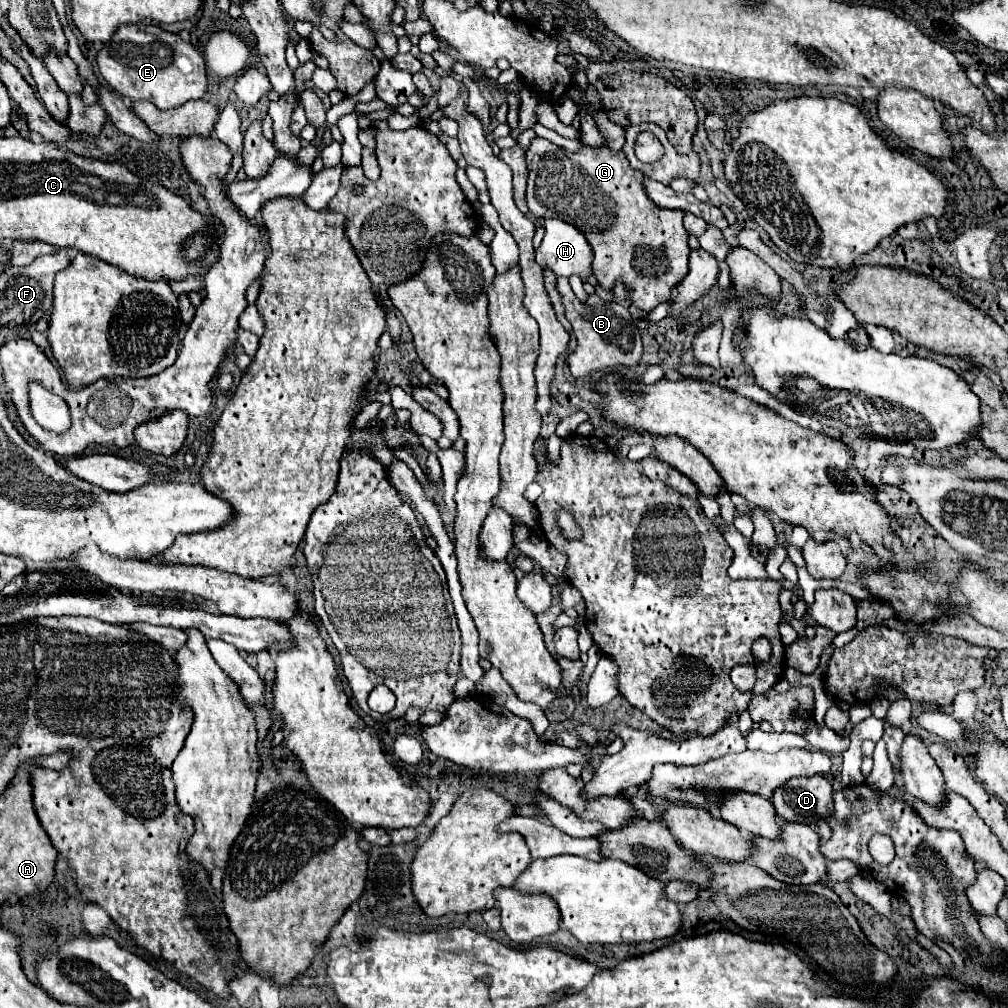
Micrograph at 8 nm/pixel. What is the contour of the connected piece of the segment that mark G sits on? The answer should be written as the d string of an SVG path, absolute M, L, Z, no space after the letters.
M534 138L526 152L528 162L528 208L538 218L562 218L576 224L594 250L592 272L604 290L612 290L620 280L628 292L630 302L642 310L654 310L658 304L672 298L672 288L686 276L688 270L688 232L682 226L682 210L658 208L650 202L642 188L642 174L630 168L624 152L610 148L590 150L582 146L578 152L568 152L546 138Z

